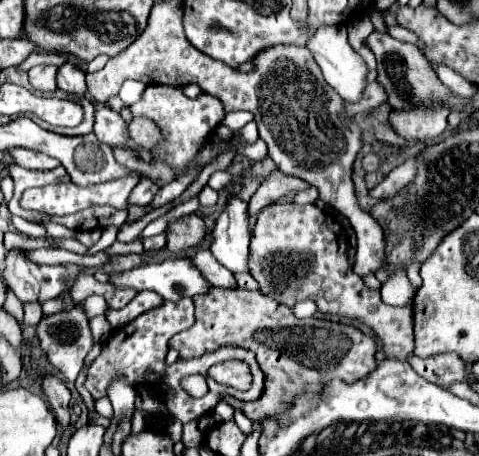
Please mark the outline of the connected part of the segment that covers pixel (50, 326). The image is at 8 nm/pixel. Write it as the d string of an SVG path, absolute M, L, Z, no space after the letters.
M74 305L72 309L64 313L54 313L54 315L42 315L38 327L36 327L36 337L40 341L42 351L48 357L48 363L54 365L70 383L76 381L80 369L84 367L84 359L88 351L92 349L92 333L88 327L88 319L84 315L84 309L80 305Z

